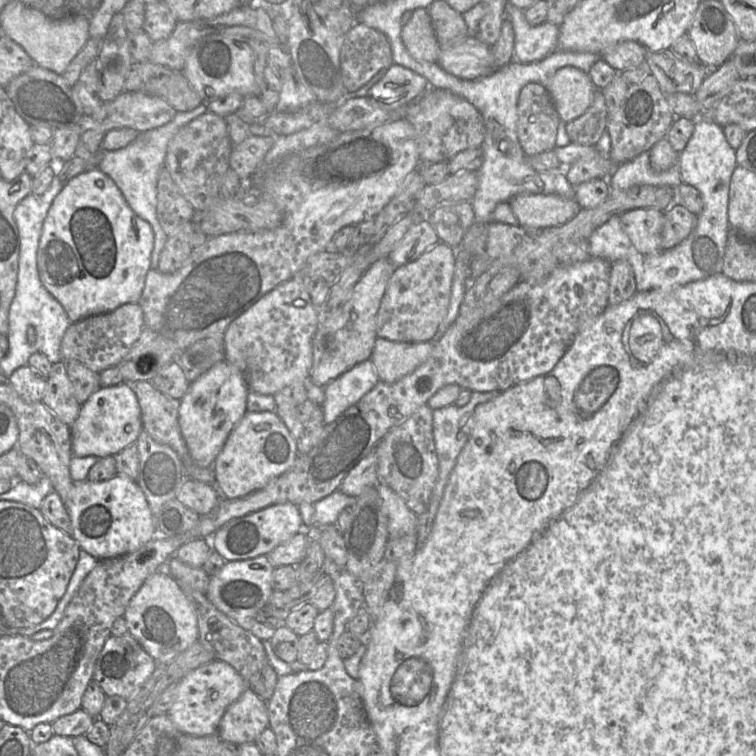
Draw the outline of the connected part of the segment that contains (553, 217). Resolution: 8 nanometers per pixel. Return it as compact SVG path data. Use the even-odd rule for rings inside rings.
M519 194L509 204L518 224L529 228L560 226L582 209L575 198L555 194Z

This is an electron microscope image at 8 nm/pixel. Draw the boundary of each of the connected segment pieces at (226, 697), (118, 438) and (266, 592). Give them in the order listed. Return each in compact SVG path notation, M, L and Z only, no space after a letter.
M215 659L187 673L177 682L176 698L167 715L174 726L187 735L203 737L217 734L225 711L247 687L248 682L236 669Z
M123 382L116 386L100 387L80 408L76 421L70 427L73 456L115 456L126 447L136 444L143 430L141 408L133 385Z
M265 555L247 560L227 561L218 573L210 576L206 596L218 610L240 627L250 631L261 641L270 640L276 629L258 622L256 614L268 604L274 591L271 586L274 569Z

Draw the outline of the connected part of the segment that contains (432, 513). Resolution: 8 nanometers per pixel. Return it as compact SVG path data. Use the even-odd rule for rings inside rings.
M472 391L470 400L466 405L462 407L452 404L441 408L433 409L433 435L438 458L438 476L430 497L430 502L427 510L422 514L417 515L417 549L423 548L423 546L428 540L451 471L456 463L460 451L469 439L471 431L473 429L473 413L475 407L480 403L492 400L499 394L499 392L500 391Z

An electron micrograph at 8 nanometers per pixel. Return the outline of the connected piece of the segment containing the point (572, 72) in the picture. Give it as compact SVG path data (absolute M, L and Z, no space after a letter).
M573 66L558 69L549 78L545 88L555 104L560 119L565 123L586 112L597 89L589 74Z

